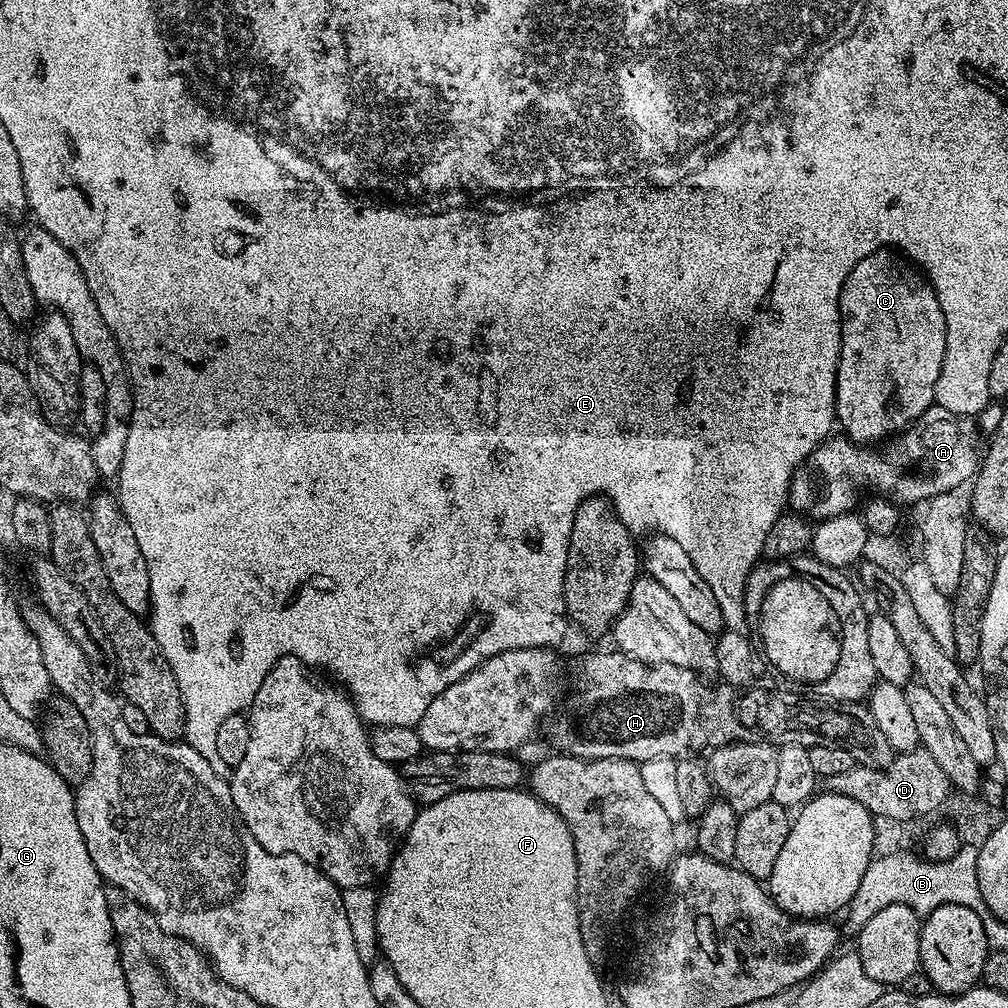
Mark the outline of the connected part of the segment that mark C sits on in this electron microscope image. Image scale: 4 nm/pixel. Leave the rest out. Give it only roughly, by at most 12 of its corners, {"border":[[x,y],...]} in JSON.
{"border":[[879,248],[840,295],[836,419],[857,445],[932,407],[936,291]]}

